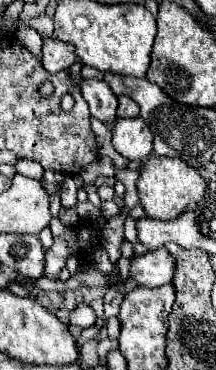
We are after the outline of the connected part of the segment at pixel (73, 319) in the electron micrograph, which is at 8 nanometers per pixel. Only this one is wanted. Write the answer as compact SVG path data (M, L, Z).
M80 304L80 306L76 306L76 308L70 312L70 326L72 326L74 330L90 328L90 326L94 324L94 320L96 320L96 314L94 314L94 310L92 310L90 306L86 306L86 304Z

